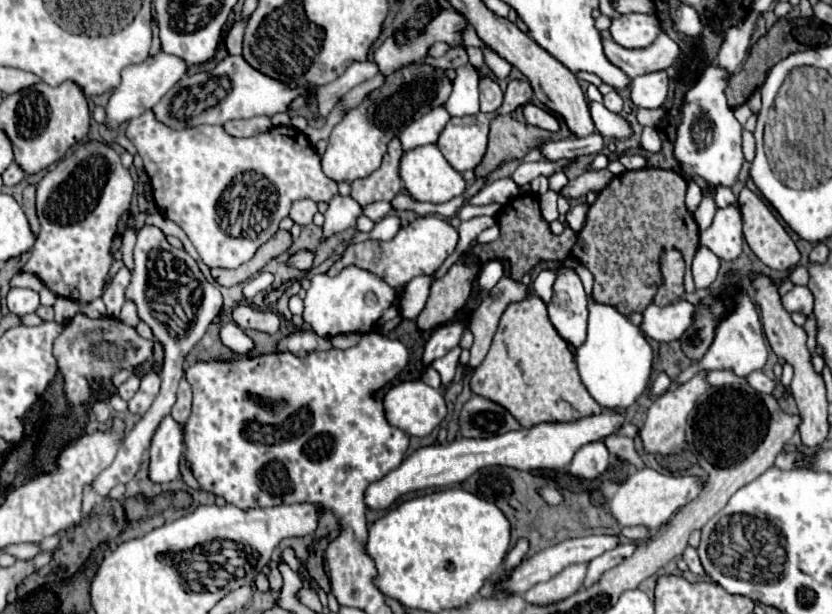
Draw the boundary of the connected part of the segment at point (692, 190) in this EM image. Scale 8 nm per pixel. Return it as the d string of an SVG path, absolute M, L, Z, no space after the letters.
M689 182L689 190L687 190L687 208L689 208L689 212L695 212L701 200L703 200L701 188L695 182Z

